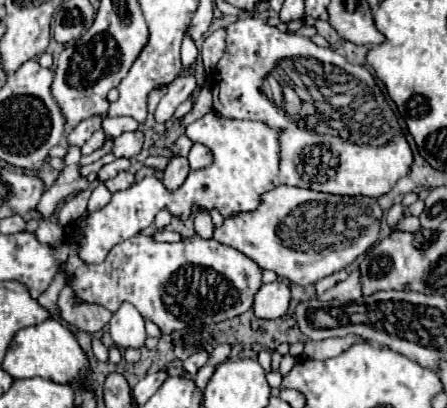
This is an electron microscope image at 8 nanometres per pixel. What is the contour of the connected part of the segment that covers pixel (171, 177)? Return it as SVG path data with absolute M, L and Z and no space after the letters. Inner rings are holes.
M173 155L173 157L169 159L167 169L165 169L165 177L163 177L165 187L167 187L169 191L177 189L177 187L185 181L185 177L189 175L189 171L191 171L191 169L189 169L187 157L183 157L183 155Z

